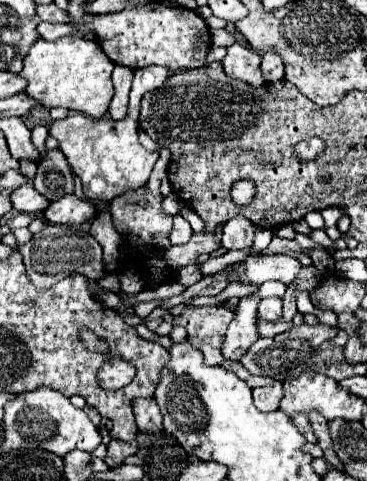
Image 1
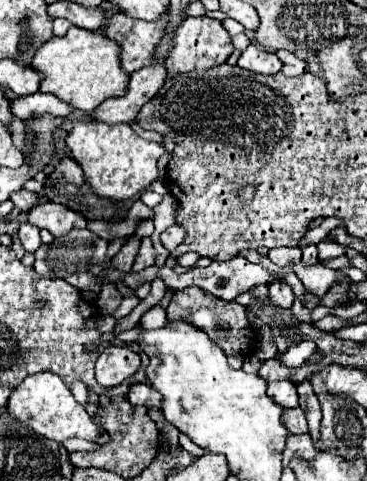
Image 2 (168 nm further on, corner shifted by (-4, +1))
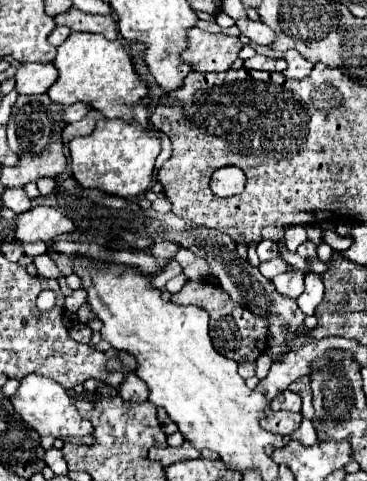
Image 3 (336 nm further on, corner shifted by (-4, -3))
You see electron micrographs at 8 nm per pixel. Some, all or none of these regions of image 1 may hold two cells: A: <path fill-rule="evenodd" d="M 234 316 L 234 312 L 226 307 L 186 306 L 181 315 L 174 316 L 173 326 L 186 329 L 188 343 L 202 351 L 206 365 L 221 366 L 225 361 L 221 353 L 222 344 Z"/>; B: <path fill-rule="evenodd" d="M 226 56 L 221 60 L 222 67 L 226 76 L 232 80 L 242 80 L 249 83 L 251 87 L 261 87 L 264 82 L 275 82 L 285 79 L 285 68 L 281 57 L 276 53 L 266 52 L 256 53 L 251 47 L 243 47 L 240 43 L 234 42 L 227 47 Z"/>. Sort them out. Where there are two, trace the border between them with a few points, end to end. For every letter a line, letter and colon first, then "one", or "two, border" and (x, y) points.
A: one
B: two, border (261, 54), (260, 72), (264, 81)

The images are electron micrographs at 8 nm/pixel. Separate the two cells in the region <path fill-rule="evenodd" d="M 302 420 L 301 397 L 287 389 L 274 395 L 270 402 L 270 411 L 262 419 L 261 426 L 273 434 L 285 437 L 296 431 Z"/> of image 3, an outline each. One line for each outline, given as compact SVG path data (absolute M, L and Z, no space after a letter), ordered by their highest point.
M290 389L283 390L272 398L270 410L301 412L301 397Z
M269 411L267 417L261 421L261 426L265 430L279 434L280 436L288 436L299 428L303 417L301 412L290 411Z

